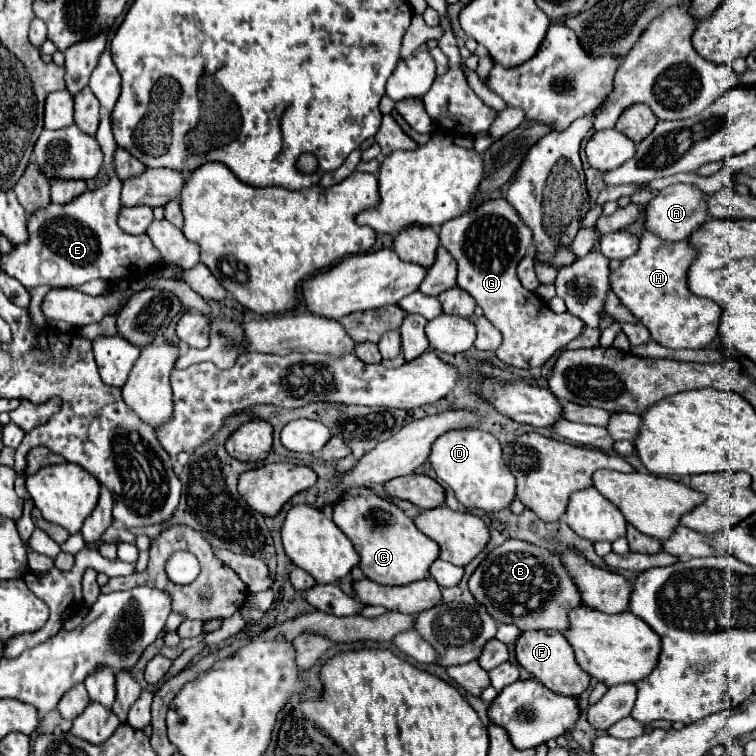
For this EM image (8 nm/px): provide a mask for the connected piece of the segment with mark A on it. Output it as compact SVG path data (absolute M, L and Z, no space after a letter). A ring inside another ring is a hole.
M671 184L671 186L663 188L649 202L645 214L647 214L645 216L645 228L653 230L655 234L659 234L661 238L665 238L669 242L677 242L677 240L691 236L691 232L697 230L697 226L703 226L709 220L707 194L693 184Z

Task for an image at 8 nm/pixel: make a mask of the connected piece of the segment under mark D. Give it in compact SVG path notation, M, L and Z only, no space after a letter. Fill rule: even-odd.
M455 430L443 434L439 442L435 442L431 458L429 458L437 476L451 486L455 498L467 508L481 508L487 512L499 512L511 506L515 500L515 476L505 466L501 458L501 444L489 432L475 430Z

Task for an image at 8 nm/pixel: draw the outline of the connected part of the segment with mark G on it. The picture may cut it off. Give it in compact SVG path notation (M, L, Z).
M505 198L485 202L483 206L479 206L479 210L475 210L475 214L451 218L441 226L441 246L457 260L457 286L467 290L475 298L475 302L483 308L485 318L491 320L493 326L499 328L499 332L503 334L503 344L495 354L499 356L501 362L525 370L543 366L557 350L565 348L573 338L577 338L581 328L585 326L583 322L579 322L579 318L575 318L569 312L555 314L547 304L543 304L543 300L535 292L523 288L517 276L517 264L527 254L529 244L531 244L531 230L523 226L519 214L515 214L515 208L507 204Z

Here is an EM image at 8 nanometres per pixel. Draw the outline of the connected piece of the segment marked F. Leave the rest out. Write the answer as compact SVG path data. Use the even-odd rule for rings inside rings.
M557 630L523 632L515 642L515 658L517 658L519 666L523 666L529 674L533 674L551 692L559 692L563 696L579 696L589 686L589 674L585 674L577 666L569 642Z

